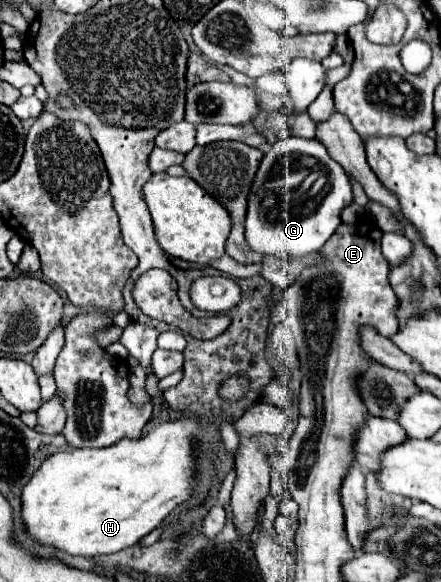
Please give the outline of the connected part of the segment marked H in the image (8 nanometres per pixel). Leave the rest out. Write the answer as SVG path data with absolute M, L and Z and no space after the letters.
M180 418L166 424L156 424L140 440L122 440L108 448L82 448L54 454L42 462L28 484L22 488L22 520L28 536L42 544L54 546L72 556L94 558L114 554L138 544L146 534L182 504L194 484L194 454L192 444L200 438L196 420Z

